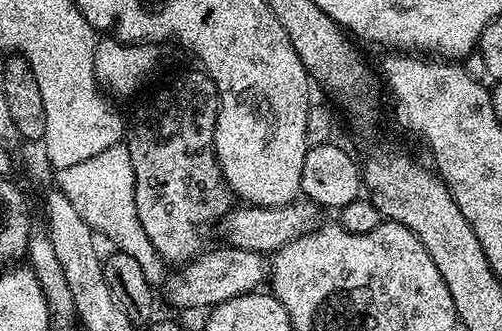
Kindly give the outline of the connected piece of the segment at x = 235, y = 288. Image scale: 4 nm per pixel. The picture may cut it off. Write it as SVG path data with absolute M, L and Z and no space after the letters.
M224 244L220 250L209 250L180 265L176 274L175 271L168 273L165 291L167 290L167 298L173 305L180 306L183 310L195 310L198 306L210 308L225 300L231 300L233 296L260 289L268 281L269 262L264 255L230 244Z

